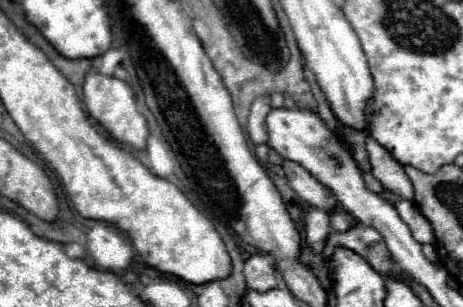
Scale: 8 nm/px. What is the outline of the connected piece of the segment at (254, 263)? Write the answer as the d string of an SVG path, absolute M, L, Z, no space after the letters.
M256 253L244 263L244 277L246 285L256 291L268 291L276 287L274 279L274 259L270 255Z

